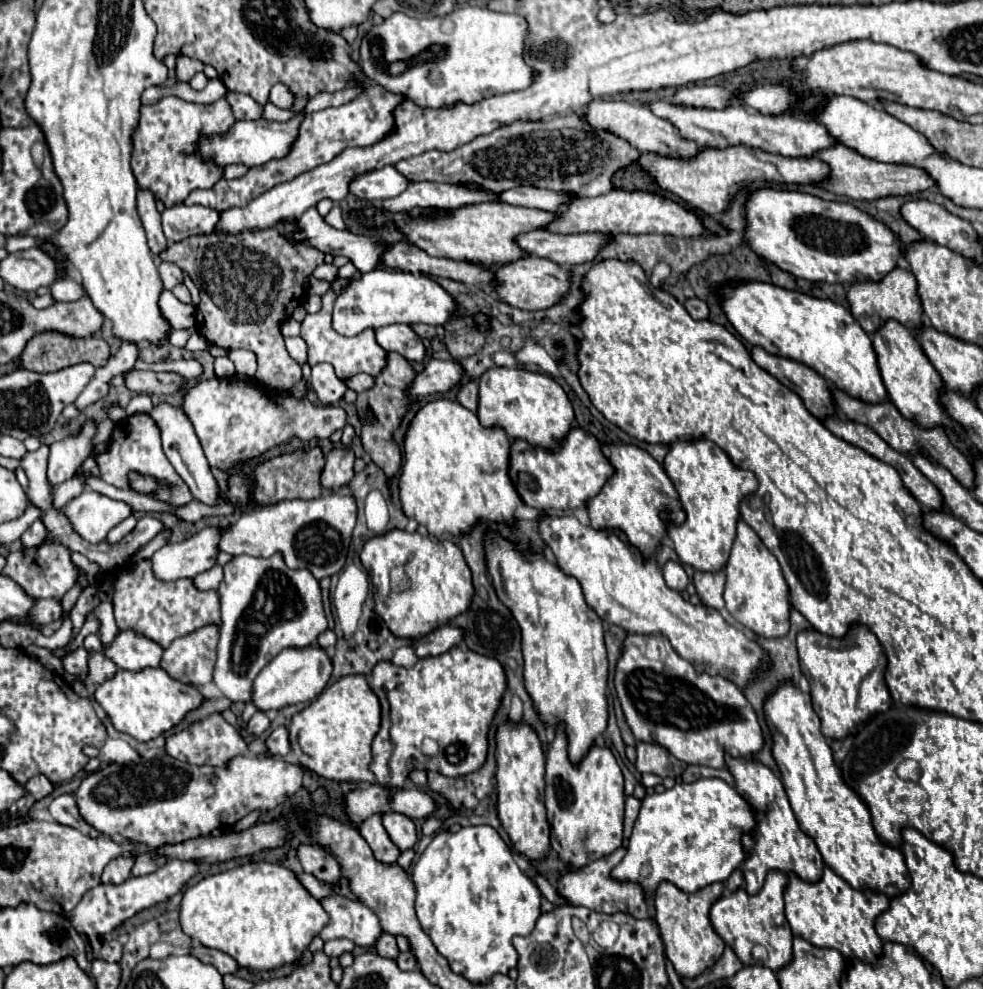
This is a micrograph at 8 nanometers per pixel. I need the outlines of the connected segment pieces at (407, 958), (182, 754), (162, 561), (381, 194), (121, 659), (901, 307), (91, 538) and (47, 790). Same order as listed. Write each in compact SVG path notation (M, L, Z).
M411 951L400 953L396 962L402 971L413 971L417 967L416 958Z
M211 715L203 723L195 723L189 729L175 733L167 739L165 751L181 761L187 761L191 765L213 765L213 767L227 767L227 763L237 757L245 755L249 751L245 739L239 735L239 731L229 725L221 715Z
M205 527L183 543L165 545L151 557L153 573L157 579L175 581L209 571L217 565L221 533L221 527Z
M383 167L377 171L371 171L369 175L361 175L361 179L353 179L351 193L359 199L369 199L379 203L381 199L397 197L407 189L409 181L395 169L395 167Z
M133 631L117 633L111 647L105 649L105 655L119 669L125 671L143 671L145 667L159 667L161 653L163 649L157 643Z
M897 267L889 275L885 275L879 283L867 281L867 283L853 283L847 291L847 299L851 305L853 317L859 321L859 325L873 335L883 327L887 319L895 319L907 329L921 329L923 327L923 307L921 307L921 297L917 293L917 279L913 273Z
M83 491L79 497L71 499L63 511L75 531L89 543L105 541L115 525L133 515L129 503L109 499L97 491Z
M35 775L33 779L29 779L29 783L25 785L27 795L31 795L35 801L45 799L47 795L53 793L53 785L49 783L49 779L45 779L45 775Z

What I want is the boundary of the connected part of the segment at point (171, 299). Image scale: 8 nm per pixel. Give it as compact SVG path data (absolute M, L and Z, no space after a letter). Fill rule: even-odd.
M163 291L159 299L161 313L167 317L167 321L173 325L173 329L185 329L195 325L195 307L181 303L171 291Z

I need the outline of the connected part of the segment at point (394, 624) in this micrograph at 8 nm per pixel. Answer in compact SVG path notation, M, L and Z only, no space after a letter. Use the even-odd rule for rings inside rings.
M393 529L385 535L371 537L365 543L361 551L361 563L373 585L375 611L395 637L419 639L429 635L431 631L439 629L441 623L449 623L457 615L465 613L475 593L471 571L461 549L445 539L437 541L419 533ZM397 565L405 567L405 575L411 581L409 589L401 593L393 593L389 585L389 571Z

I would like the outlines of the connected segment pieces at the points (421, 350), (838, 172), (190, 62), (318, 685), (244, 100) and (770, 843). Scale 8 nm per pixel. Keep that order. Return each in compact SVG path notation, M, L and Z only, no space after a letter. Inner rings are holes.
M395 323L389 327L379 327L375 333L377 333L377 343L385 351L395 351L395 353L403 355L407 361L421 363L427 355L423 341L409 325Z
M837 145L837 147L831 147L829 151L821 151L821 155L817 157L831 167L831 177L829 181L823 183L823 187L833 193L847 195L851 199L873 201L873 199L881 199L889 195L919 195L925 189L935 185L931 175L921 167L901 165L901 163L881 163L875 159L863 157L845 145Z
M179 55L177 57L177 79L179 81L191 81L191 77L197 73L197 71L203 71L203 63L199 59L191 59L191 57L185 57L185 55Z
M319 645L283 649L255 679L253 701L261 711L273 711L273 709L283 709L287 705L313 701L325 689L331 671L333 671L331 657Z
M227 93L227 101L233 107L235 119L247 121L247 119L261 119L263 105L259 105L253 97L241 95L241 93Z
M727 755L725 759L727 759L729 771L735 777L735 789L751 803L751 807L755 811L755 819L757 819L755 835L745 837L745 847L749 851L749 857L741 865L743 877L745 877L745 891L749 895L759 893L765 883L765 877L771 869L777 869L787 875L795 873L799 879L805 879L807 883L821 881L823 867L825 867L821 853L817 851L813 839L801 831L801 827L791 811L783 783L763 763L753 763L749 759L733 759L731 755Z

